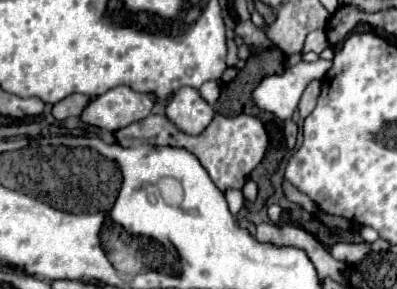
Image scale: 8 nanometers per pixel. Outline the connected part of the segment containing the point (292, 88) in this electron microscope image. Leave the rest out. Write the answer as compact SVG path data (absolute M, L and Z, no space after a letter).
M316 60L316 62L298 62L290 66L284 74L266 76L253 91L253 99L262 110L272 112L280 120L292 118L304 88L314 78L324 78L328 68L332 66L330 60Z

